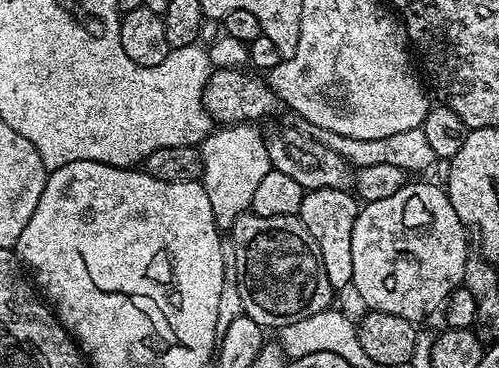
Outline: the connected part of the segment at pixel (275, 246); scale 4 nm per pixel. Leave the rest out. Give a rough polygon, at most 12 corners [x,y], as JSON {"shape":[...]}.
{"shape":[[302,219],[228,230],[241,313],[281,328],[331,309]]}

